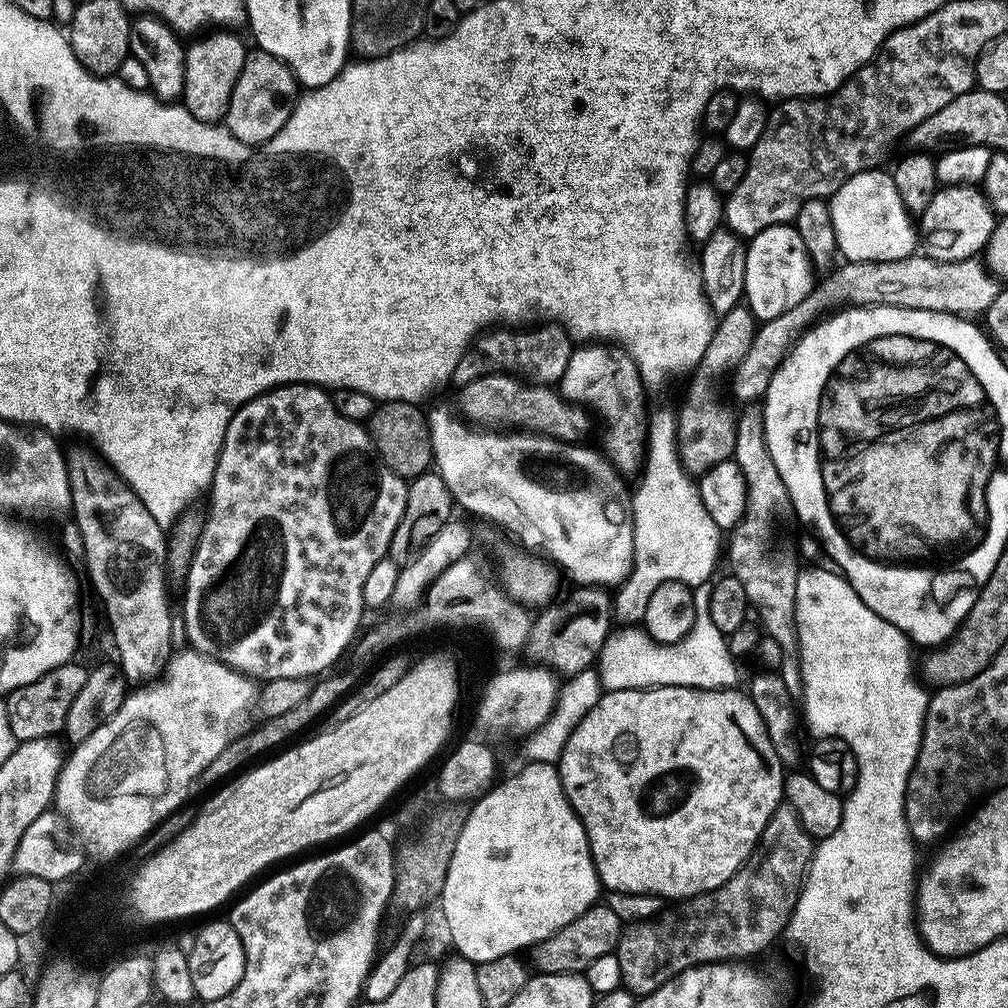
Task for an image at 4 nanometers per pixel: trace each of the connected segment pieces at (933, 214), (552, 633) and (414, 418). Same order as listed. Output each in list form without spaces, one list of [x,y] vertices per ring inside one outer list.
[[[944,186],[933,192],[930,206],[918,220],[918,248],[938,262],[971,260],[983,253],[994,227],[994,213],[976,186]]]
[[[580,586],[565,604],[547,607],[542,616],[536,616],[528,631],[526,653],[533,665],[551,670],[557,677],[578,675],[597,663],[608,633],[614,628],[613,601],[600,586]]]
[[[386,400],[372,411],[372,417],[366,421],[377,457],[395,476],[408,482],[429,471],[434,464],[432,431],[428,429],[428,416],[422,409],[401,400]]]

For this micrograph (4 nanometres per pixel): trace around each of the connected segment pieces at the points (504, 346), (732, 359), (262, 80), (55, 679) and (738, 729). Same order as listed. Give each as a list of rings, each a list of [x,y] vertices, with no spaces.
[[[545,323],[531,330],[490,330],[473,343],[454,366],[450,384],[459,390],[483,376],[515,376],[532,386],[559,385],[574,351],[574,341],[559,325]]]
[[[737,306],[719,317],[710,338],[710,346],[706,346],[706,354],[702,354],[700,363],[694,369],[696,377],[692,384],[696,392],[686,393],[684,405],[675,413],[677,454],[684,471],[692,478],[700,478],[723,460],[733,459],[736,451],[737,413],[732,413],[731,406],[723,404],[719,394],[708,392],[708,388],[722,387],[724,379],[727,376],[729,379],[735,373],[742,358],[746,358],[750,350],[750,342],[757,327],[758,321],[747,306]]]
[[[249,51],[244,57],[242,74],[238,74],[235,94],[226,117],[226,131],[243,144],[259,146],[274,138],[290,118],[298,99],[298,81],[288,65],[269,52]]]
[[[77,662],[59,664],[54,670],[42,674],[34,682],[21,688],[15,688],[6,697],[9,714],[9,726],[18,742],[25,740],[47,740],[65,731],[67,715],[74,698],[78,697],[86,685],[89,669]]]
[[[682,686],[605,691],[599,702],[588,711],[586,718],[582,718],[582,722],[578,722],[578,726],[570,734],[558,761],[560,781],[574,814],[586,830],[596,875],[608,892],[650,894],[668,902],[679,902],[687,897],[721,888],[755,850],[762,830],[784,800],[786,769],[770,742],[770,734],[766,734],[764,719],[762,714],[758,714],[751,696],[743,691],[736,691]]]

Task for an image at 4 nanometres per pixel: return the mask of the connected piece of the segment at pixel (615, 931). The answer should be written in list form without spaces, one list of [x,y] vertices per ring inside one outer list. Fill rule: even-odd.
[[[597,902],[592,907],[587,908],[581,916],[574,918],[574,922],[566,925],[561,932],[556,932],[550,938],[539,940],[533,944],[530,949],[532,955],[532,964],[536,967],[537,973],[543,974],[562,974],[563,972],[575,972],[577,974],[587,973],[590,962],[594,962],[597,958],[603,956],[610,956],[615,953],[616,944],[620,940],[620,933],[622,931],[622,922],[618,918],[618,914],[614,914],[614,910],[608,908],[607,903]]]

